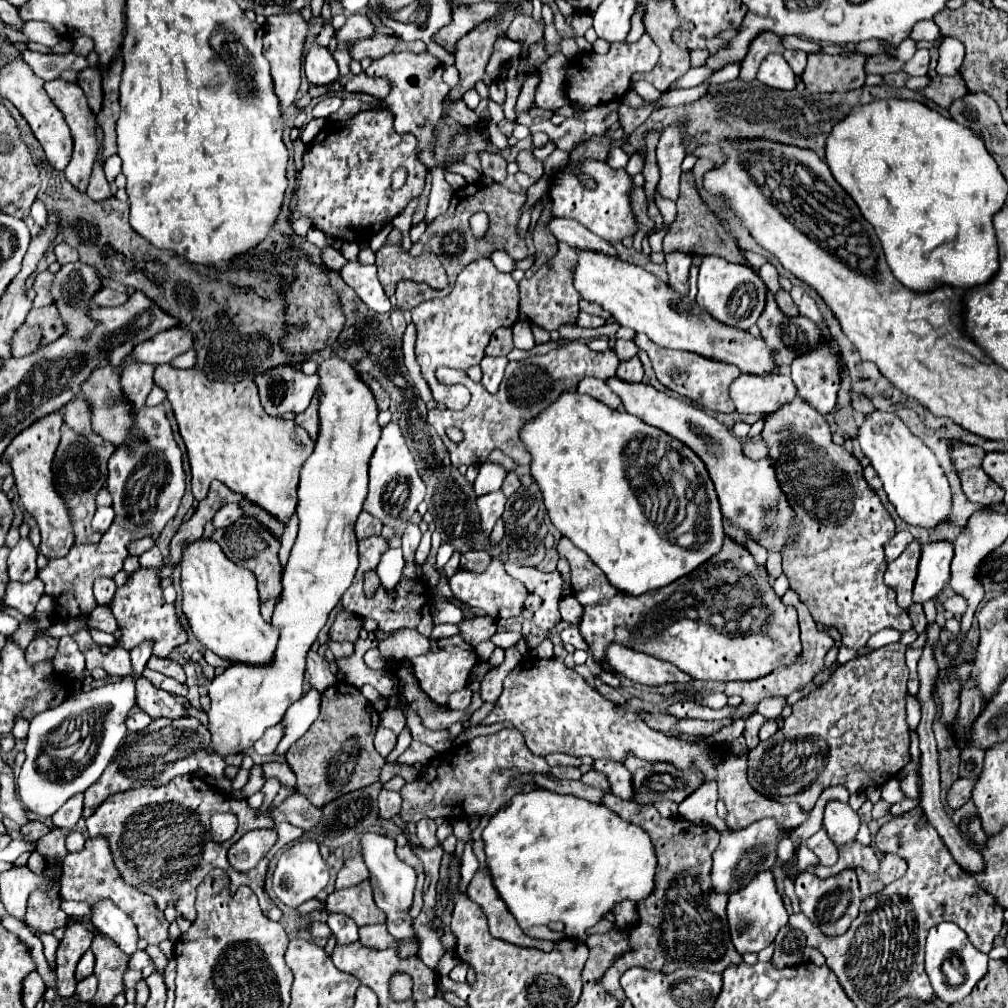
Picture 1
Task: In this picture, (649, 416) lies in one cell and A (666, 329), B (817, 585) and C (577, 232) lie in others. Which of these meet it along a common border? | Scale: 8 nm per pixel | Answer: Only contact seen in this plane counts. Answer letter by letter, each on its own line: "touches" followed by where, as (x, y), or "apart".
A: apart
B: touches (785, 499)
C: apart

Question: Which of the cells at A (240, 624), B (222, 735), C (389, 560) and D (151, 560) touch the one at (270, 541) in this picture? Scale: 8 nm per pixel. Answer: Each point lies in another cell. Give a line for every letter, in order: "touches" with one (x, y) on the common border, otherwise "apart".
A: touches (239, 565)
B: touches (280, 582)
C: apart
D: apart

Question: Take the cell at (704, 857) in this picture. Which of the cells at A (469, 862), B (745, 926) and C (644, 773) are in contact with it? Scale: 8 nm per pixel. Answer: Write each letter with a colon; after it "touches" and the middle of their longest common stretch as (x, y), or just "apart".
A: apart
B: touches (729, 928)
C: touches (642, 804)

